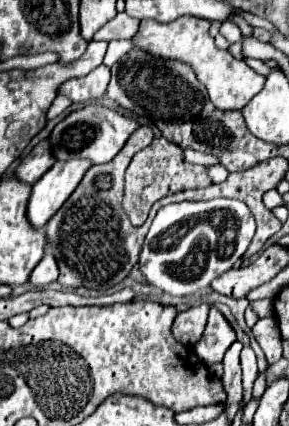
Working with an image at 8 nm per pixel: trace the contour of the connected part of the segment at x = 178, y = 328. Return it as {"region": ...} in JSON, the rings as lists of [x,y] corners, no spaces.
{"region":[[[204,303],[204,305],[196,305],[188,311],[178,313],[172,325],[172,333],[182,345],[194,345],[202,337],[202,331],[206,327],[208,309],[210,307]]]}

